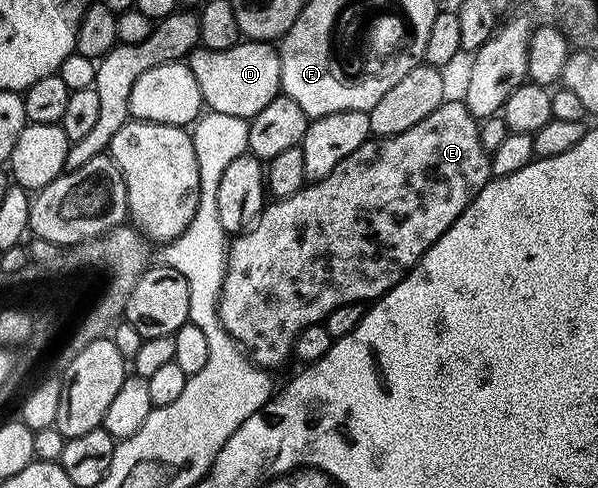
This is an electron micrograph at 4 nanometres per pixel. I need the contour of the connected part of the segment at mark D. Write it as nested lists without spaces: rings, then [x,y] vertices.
[[[244,40],[225,50],[208,49],[197,46],[189,53],[187,64],[194,77],[197,78],[198,88],[201,89],[204,106],[210,112],[217,112],[231,117],[250,120],[280,92],[280,57],[278,48],[268,40]]]

